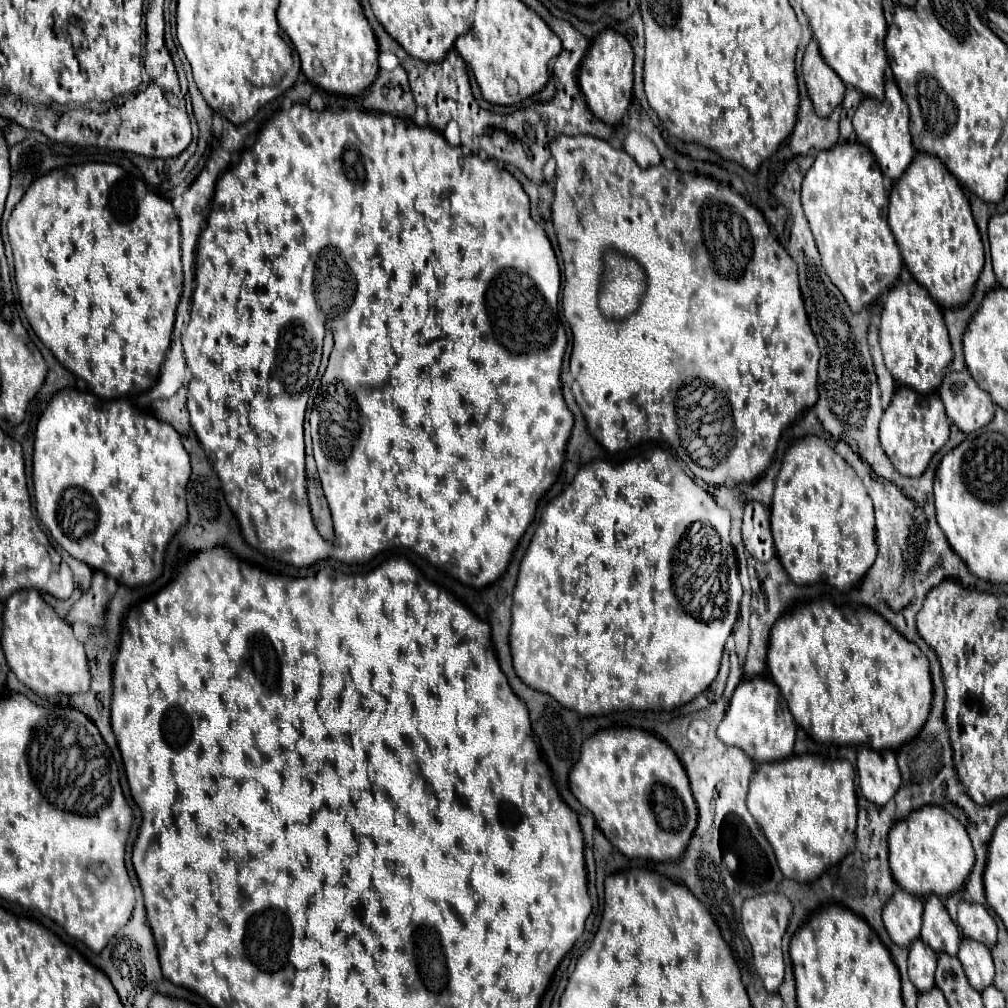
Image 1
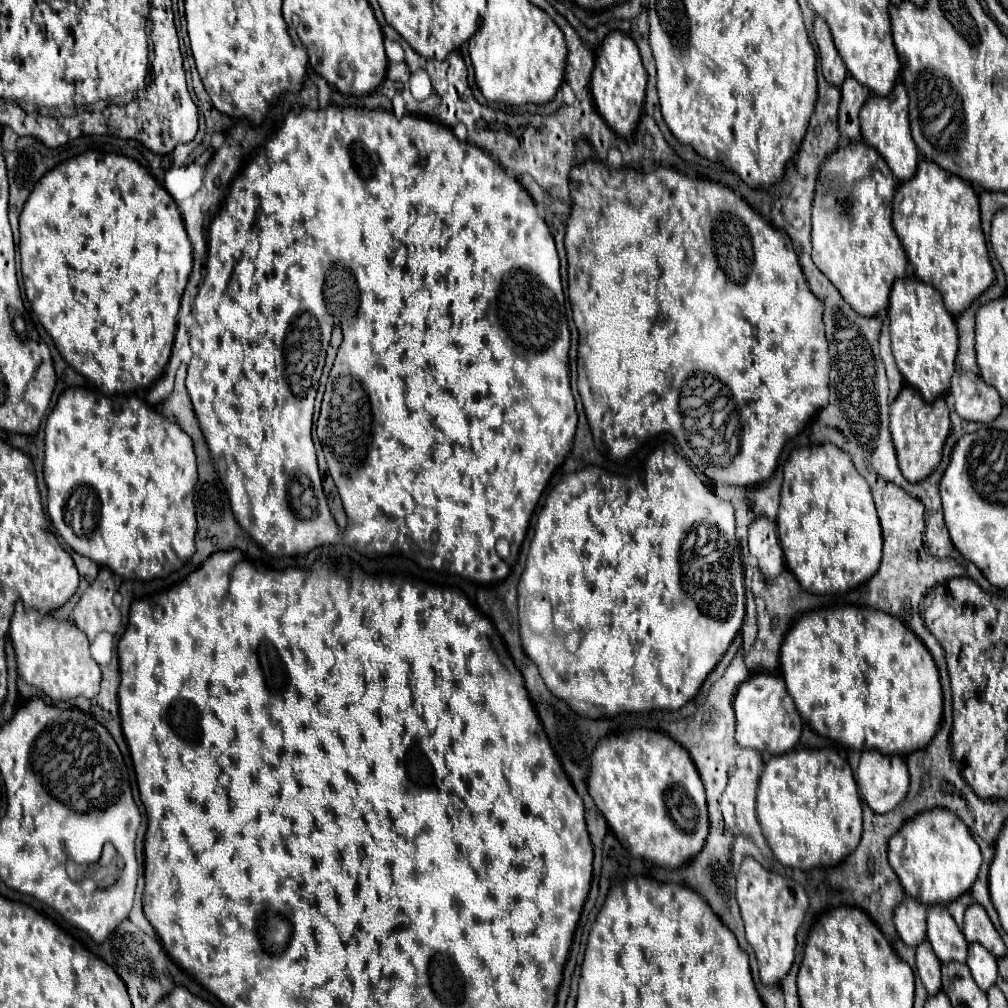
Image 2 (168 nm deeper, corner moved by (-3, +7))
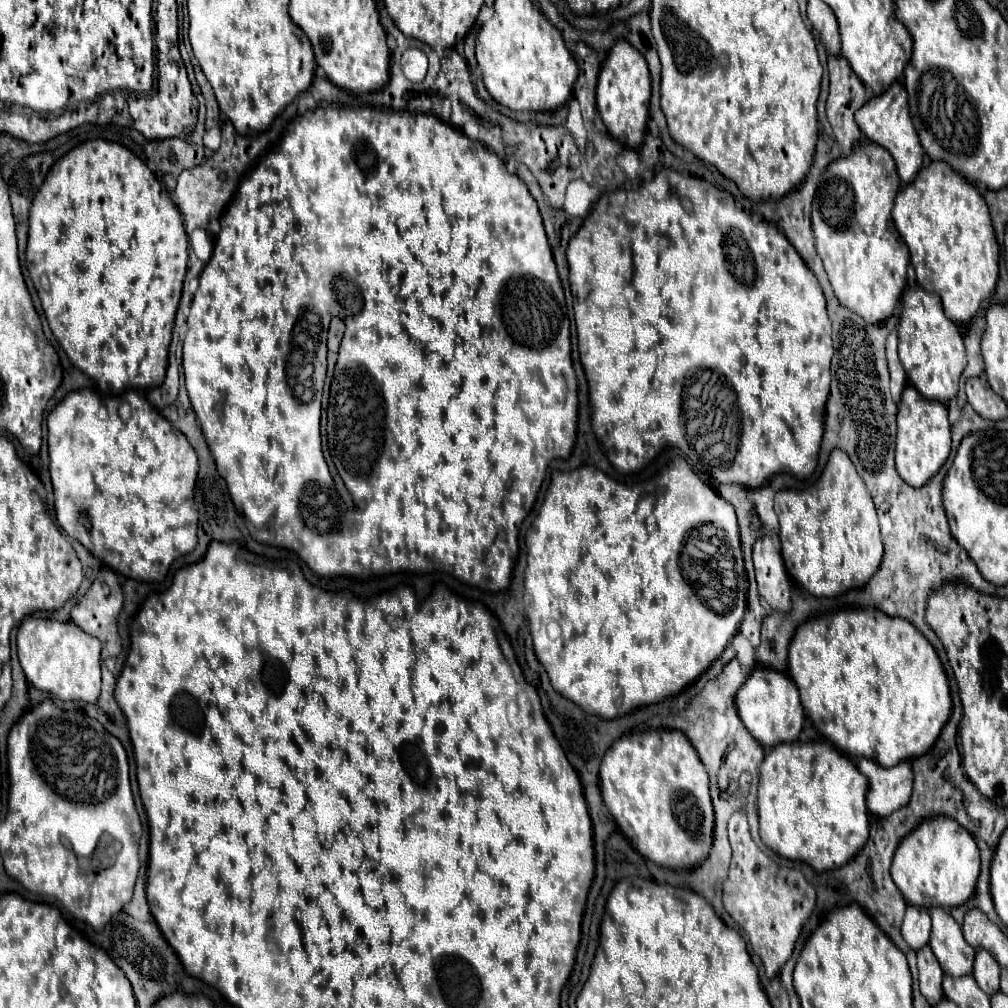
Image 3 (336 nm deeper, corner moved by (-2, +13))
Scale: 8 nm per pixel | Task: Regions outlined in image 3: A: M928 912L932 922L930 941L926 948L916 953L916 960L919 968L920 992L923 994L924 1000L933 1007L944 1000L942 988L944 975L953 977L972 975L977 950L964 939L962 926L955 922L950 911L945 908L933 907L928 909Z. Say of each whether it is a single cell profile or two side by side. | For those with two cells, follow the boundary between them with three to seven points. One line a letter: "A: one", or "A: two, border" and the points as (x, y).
A: two, border (929, 945), (936, 960), (944, 974)

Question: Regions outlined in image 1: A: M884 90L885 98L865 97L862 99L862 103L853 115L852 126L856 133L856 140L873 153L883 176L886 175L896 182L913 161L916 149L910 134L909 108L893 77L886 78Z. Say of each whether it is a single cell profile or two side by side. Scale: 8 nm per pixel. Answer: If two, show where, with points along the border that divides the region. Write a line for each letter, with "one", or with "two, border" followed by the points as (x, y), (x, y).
A: one

